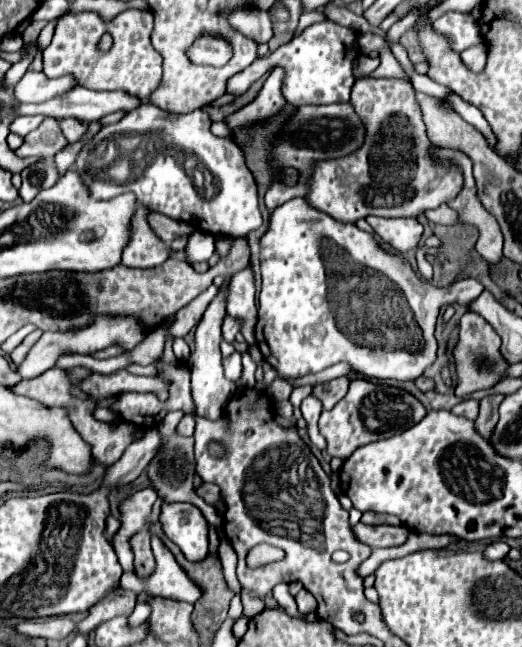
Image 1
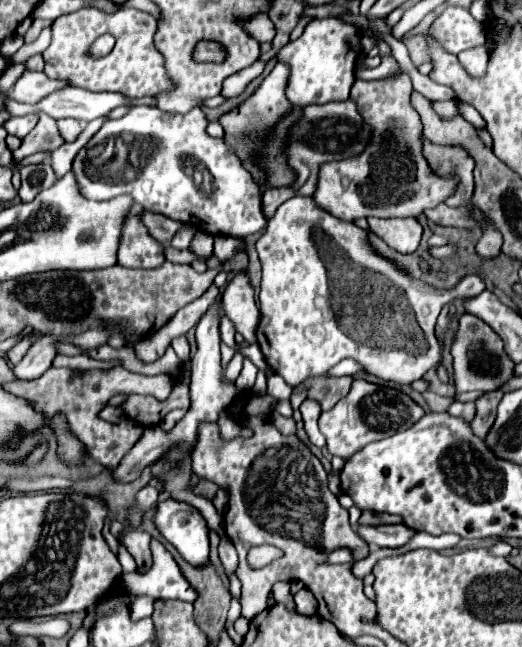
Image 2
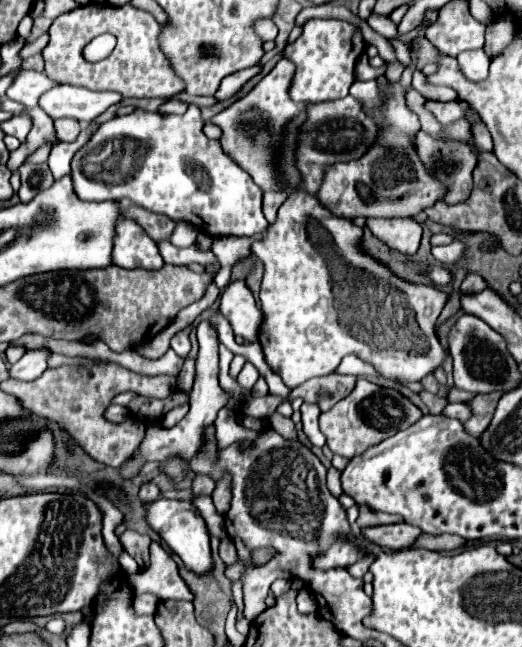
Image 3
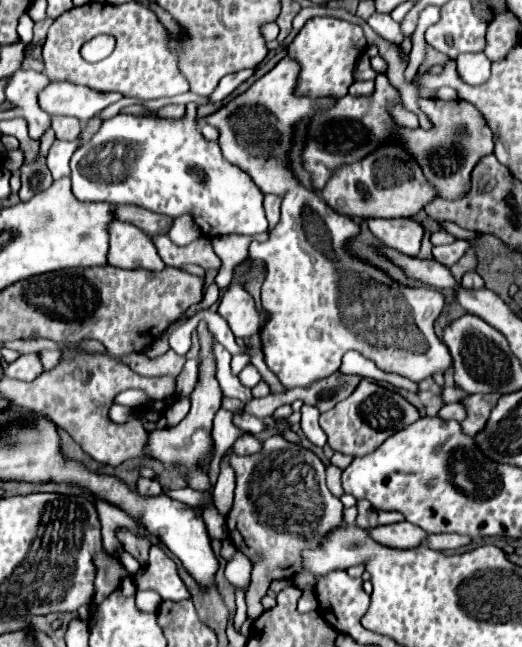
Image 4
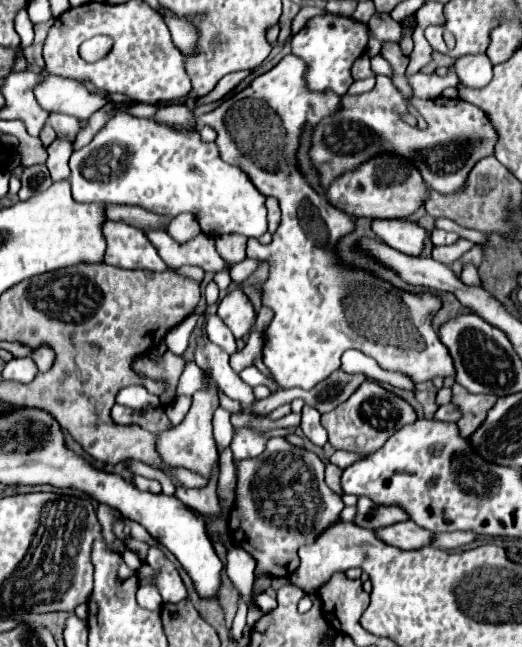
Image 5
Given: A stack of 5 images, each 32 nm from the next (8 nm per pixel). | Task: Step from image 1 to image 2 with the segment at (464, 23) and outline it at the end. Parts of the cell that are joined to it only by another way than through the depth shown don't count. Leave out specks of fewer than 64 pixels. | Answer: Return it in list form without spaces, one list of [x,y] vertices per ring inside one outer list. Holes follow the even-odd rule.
[[[462,8],[444,10],[444,14],[430,26],[430,34],[442,42],[444,50],[452,54],[484,44],[484,26]]]

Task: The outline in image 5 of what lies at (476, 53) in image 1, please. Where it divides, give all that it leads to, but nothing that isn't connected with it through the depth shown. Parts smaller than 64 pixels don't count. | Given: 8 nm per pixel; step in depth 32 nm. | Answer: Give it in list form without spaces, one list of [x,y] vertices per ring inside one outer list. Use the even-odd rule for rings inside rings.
[[[486,54],[460,56],[455,64],[455,72],[462,84],[470,88],[480,88],[492,78],[492,62]]]

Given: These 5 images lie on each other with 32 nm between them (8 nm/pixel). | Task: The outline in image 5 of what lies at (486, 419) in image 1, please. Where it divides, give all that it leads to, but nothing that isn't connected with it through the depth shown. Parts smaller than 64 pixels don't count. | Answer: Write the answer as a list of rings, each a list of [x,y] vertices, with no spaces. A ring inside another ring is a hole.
[[[454,384],[452,390],[454,390],[452,402],[464,412],[462,420],[458,422],[458,428],[460,428],[460,434],[468,438],[482,426],[488,410],[496,404],[498,398],[496,398],[496,394],[470,394],[464,388],[460,388],[458,384]]]

